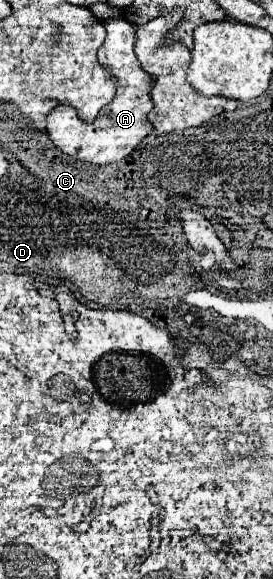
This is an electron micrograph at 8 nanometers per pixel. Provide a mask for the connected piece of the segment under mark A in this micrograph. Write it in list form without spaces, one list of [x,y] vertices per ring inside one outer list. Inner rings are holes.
[[[109,17],[103,21],[103,25],[107,29],[107,37],[99,47],[99,53],[101,53],[101,63],[109,65],[113,77],[117,79],[115,99],[107,107],[103,107],[103,111],[99,111],[93,123],[79,119],[75,107],[71,107],[69,103],[59,103],[55,109],[51,109],[51,115],[47,115],[47,133],[55,143],[55,147],[59,147],[63,153],[75,159],[89,161],[95,165],[123,161],[153,129],[153,125],[147,119],[147,113],[153,109],[149,97],[151,77],[139,67],[139,61],[133,51],[135,25],[125,21],[123,17]]]

